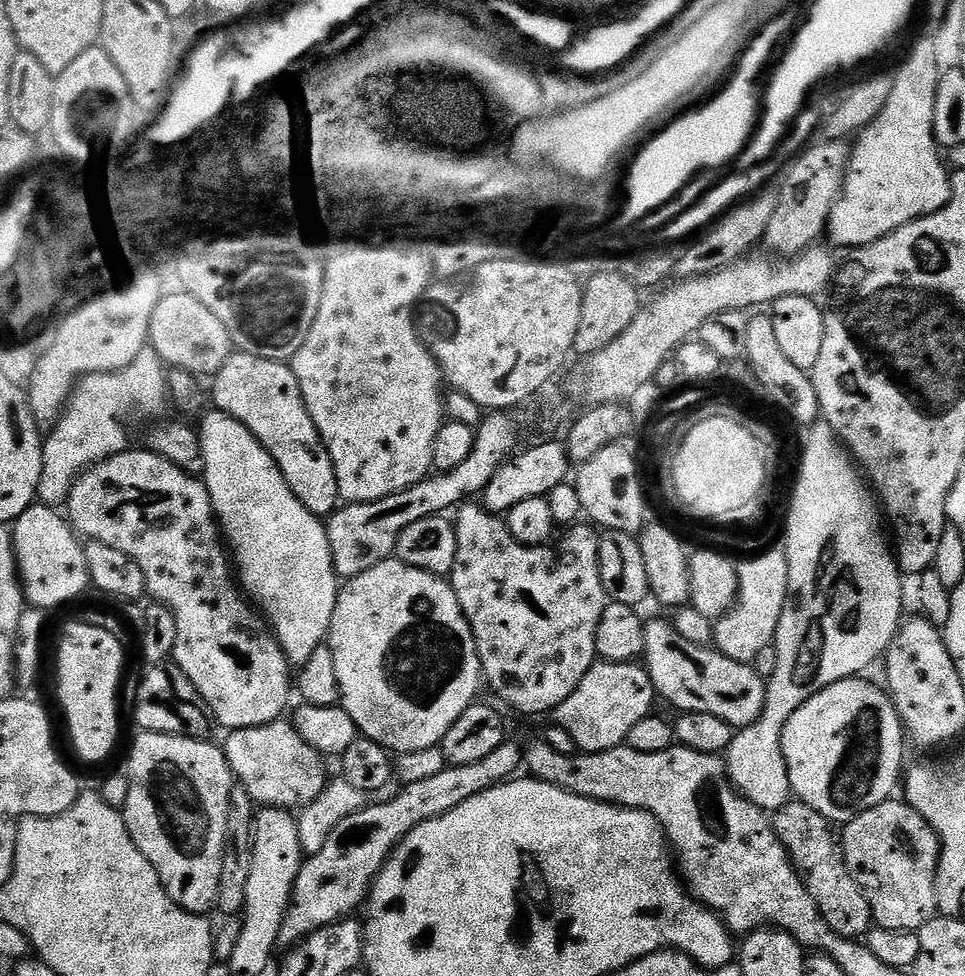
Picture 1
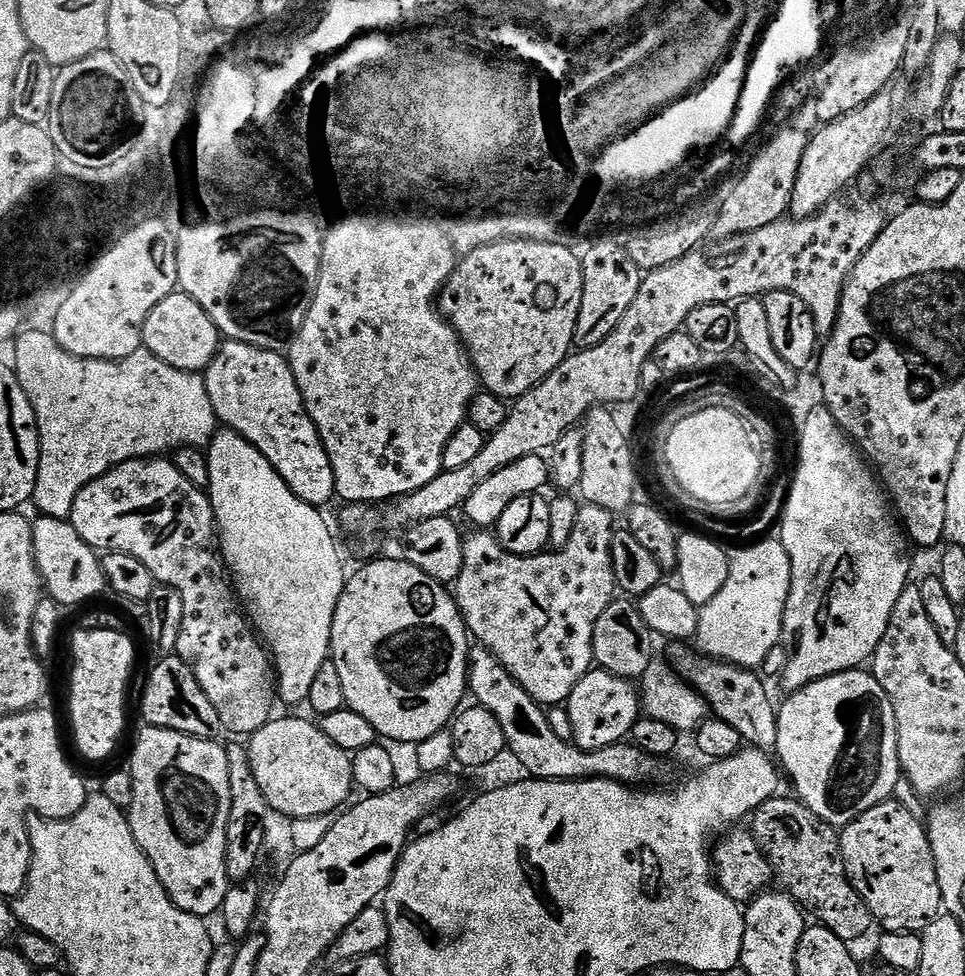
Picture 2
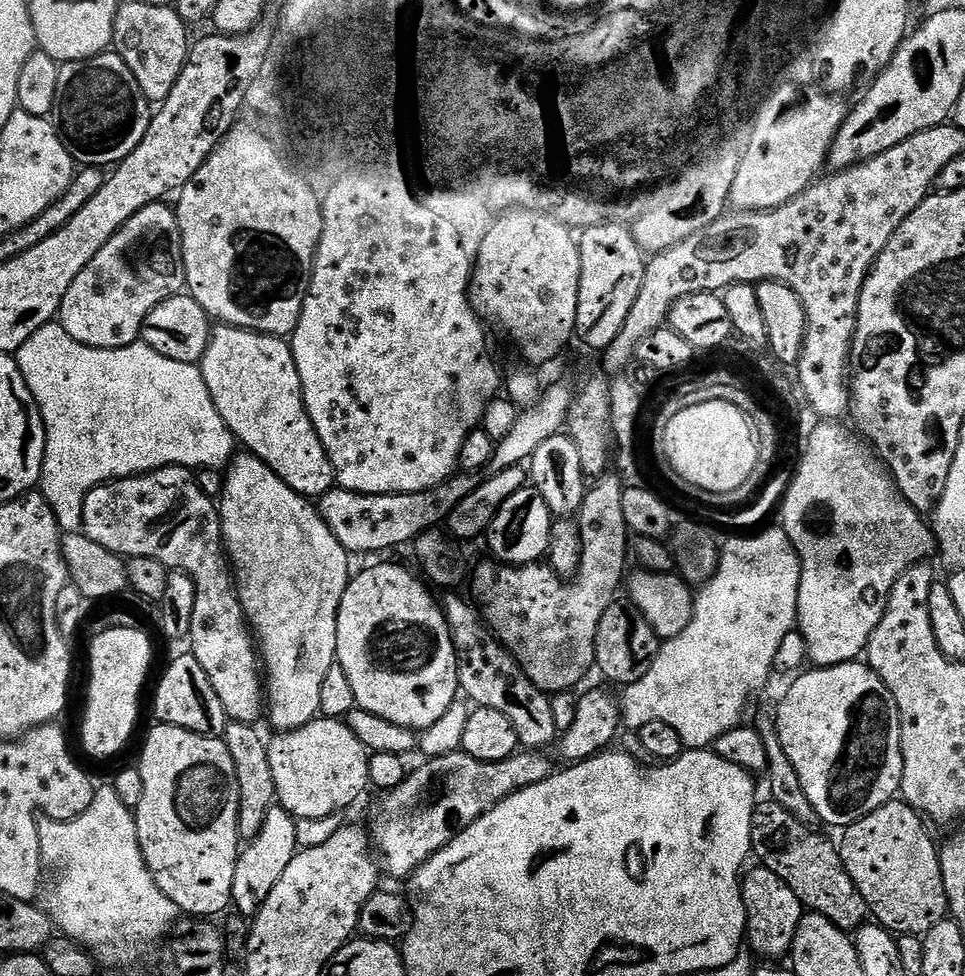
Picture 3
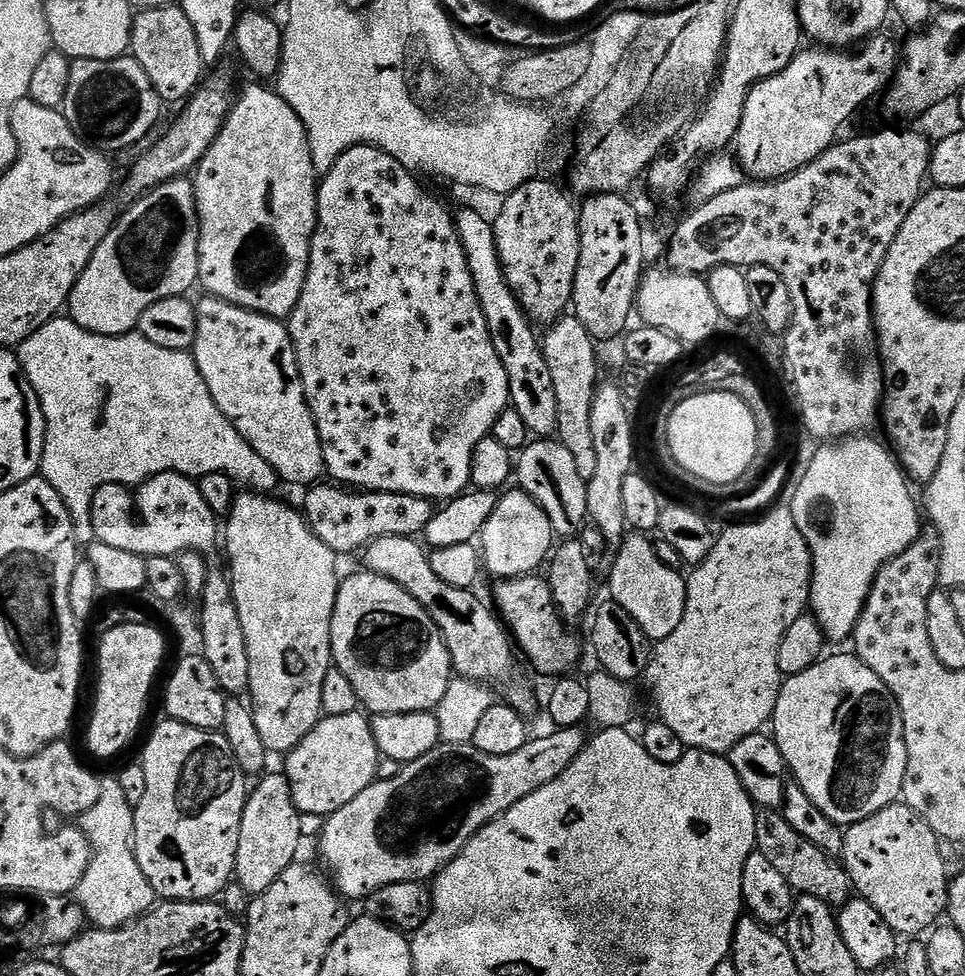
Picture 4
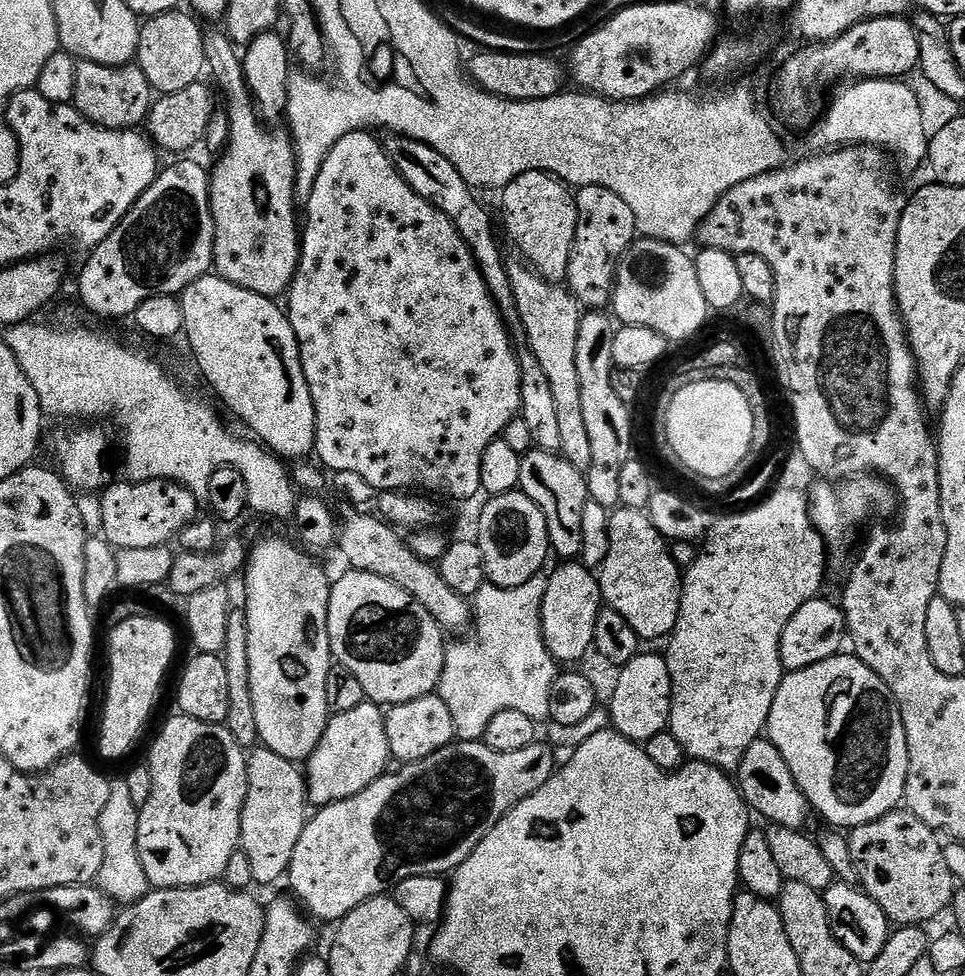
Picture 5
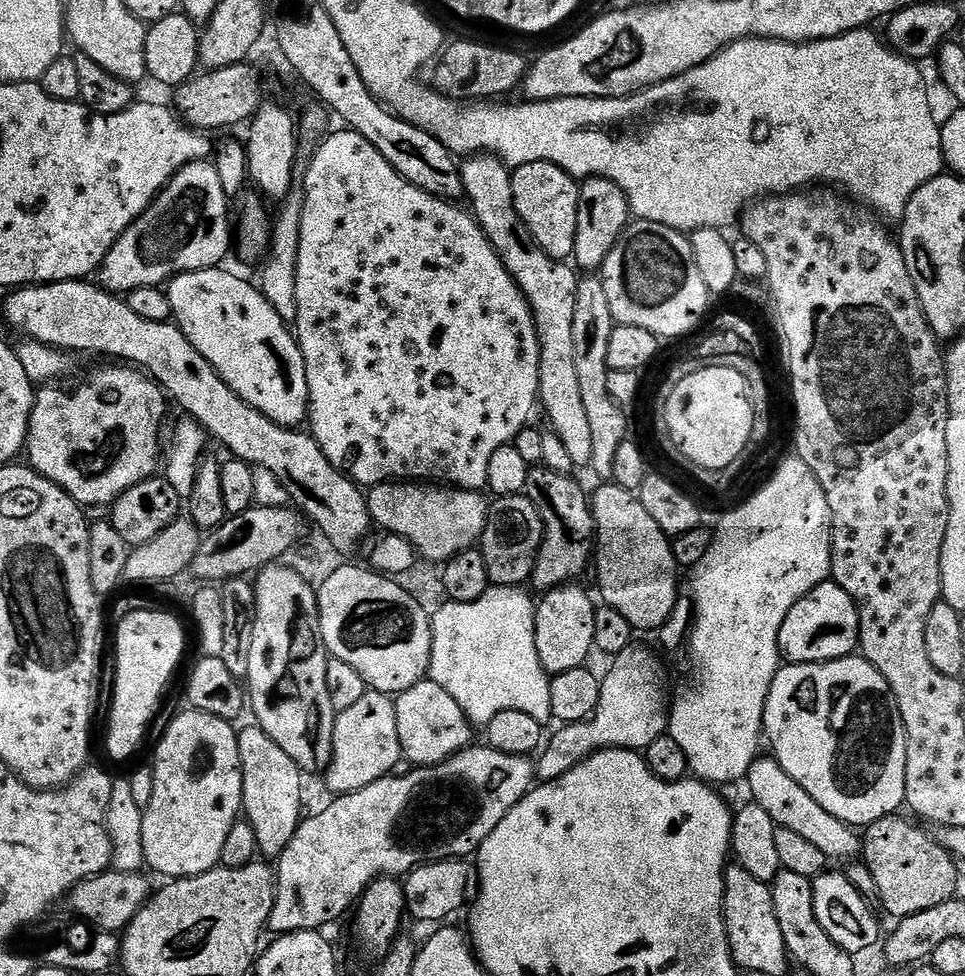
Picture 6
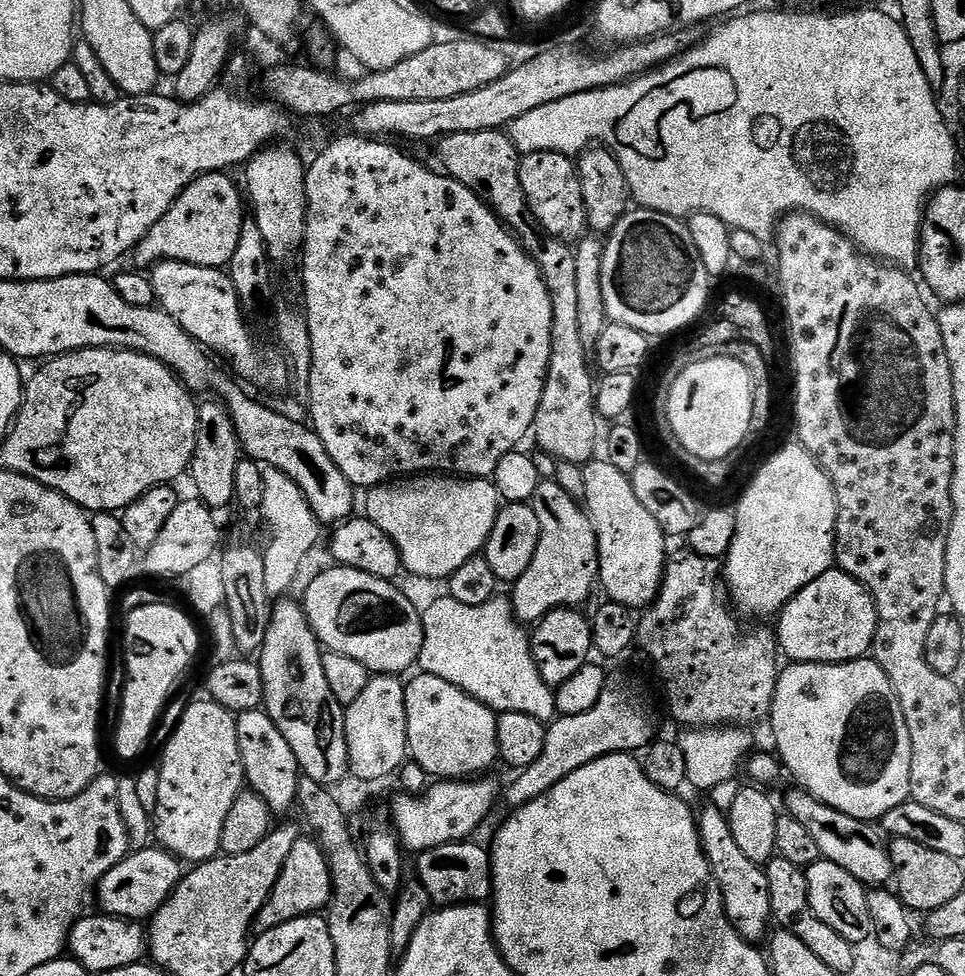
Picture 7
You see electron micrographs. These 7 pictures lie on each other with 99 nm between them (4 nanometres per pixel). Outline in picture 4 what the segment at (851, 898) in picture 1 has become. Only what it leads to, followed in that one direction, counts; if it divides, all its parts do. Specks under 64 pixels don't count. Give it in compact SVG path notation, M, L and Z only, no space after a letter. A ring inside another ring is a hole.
M764 810L757 815L756 851L773 864L782 878L786 878L793 893L818 898L818 902L826 902L836 910L843 908L853 895L853 886L843 867L833 857L822 854L818 846L810 846L810 842L795 832L779 811Z

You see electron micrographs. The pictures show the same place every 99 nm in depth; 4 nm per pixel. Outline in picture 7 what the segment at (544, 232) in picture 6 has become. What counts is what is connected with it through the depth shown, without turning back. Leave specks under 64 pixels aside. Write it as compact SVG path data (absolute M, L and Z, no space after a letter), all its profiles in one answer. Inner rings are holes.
M525 152L520 158L520 181L528 199L528 208L545 232L549 232L555 240L565 242L585 235L587 210L582 186L579 185L577 161L573 157L557 152Z

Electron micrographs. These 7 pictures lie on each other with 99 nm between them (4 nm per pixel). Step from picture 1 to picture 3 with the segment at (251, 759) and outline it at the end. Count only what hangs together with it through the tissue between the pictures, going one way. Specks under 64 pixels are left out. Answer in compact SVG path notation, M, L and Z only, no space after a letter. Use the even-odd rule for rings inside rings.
M317 718L311 720L306 726L295 728L289 732L282 732L273 735L273 740L267 741L268 754L270 756L270 770L274 773L274 786L276 787L276 798L279 807L287 810L297 821L302 819L325 819L327 816L332 816L336 813L343 813L344 808L348 808L364 791L369 791L370 785L368 782L368 758L369 751L362 746L362 742L358 742L358 736L354 734L354 730L350 730L348 724L340 718Z

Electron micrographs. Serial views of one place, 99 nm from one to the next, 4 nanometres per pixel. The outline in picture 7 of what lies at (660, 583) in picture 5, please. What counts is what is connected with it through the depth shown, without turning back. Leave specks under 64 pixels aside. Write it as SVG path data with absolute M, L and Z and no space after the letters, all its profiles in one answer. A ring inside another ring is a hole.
M596 458L583 465L586 478L586 494L582 501L586 514L596 531L598 542L598 558L600 559L599 587L604 587L604 592L613 604L625 604L633 610L643 610L656 599L660 592L660 583L664 581L664 570L670 553L664 545L666 534L658 521L650 515L650 510L638 502L638 494L634 494L634 486L629 473L610 466L607 458Z

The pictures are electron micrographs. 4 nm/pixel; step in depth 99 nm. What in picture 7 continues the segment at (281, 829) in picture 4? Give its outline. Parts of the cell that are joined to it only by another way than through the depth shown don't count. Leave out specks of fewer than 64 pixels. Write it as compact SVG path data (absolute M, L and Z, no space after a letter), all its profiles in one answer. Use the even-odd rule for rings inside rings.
M264 710L239 713L236 716L236 729L247 787L257 792L274 814L293 807L296 804L296 791L302 773L298 758L294 758L294 750L290 750L290 742L282 738L282 730L278 730L276 723Z

